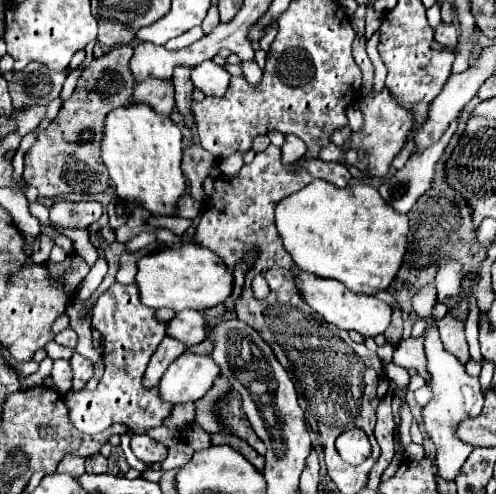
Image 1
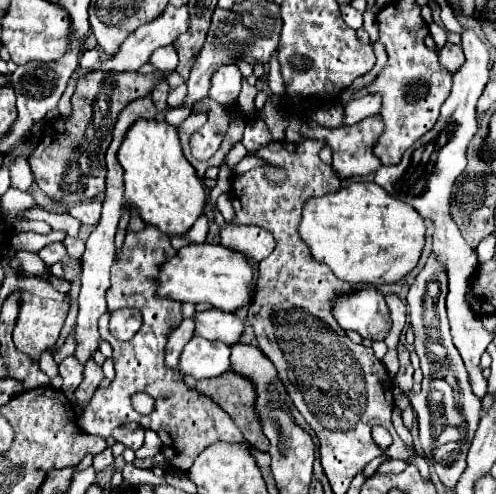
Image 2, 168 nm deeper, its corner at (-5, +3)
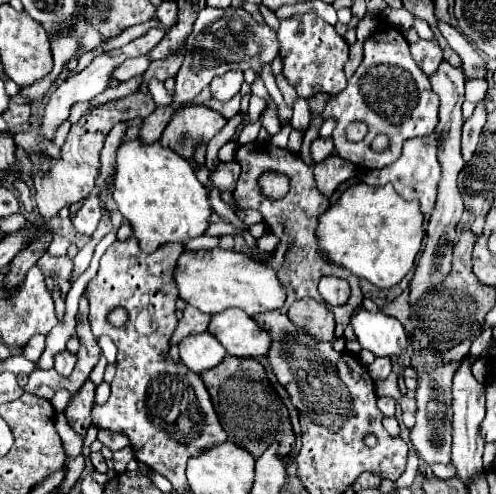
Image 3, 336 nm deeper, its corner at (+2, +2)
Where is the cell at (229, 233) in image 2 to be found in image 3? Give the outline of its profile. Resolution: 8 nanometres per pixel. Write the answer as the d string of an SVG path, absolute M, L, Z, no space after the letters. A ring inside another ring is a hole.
M265 233L263 237L259 237L257 239L257 251L261 251L261 253L271 253L275 247L277 247L277 243L279 243L279 239L273 235L273 233Z

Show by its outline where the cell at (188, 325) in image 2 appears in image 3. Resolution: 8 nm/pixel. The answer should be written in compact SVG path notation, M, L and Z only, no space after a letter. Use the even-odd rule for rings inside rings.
M187 305L185 311L183 311L183 319L179 321L179 325L177 325L173 337L169 339L169 343L177 345L183 337L187 337L191 333L203 333L207 329L207 325L209 325L209 315Z

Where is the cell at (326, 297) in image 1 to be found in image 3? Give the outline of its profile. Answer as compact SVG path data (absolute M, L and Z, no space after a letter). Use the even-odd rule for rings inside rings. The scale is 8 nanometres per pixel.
M359 309L357 315L351 317L353 331L363 349L375 353L377 357L401 357L405 351L405 329L403 325L381 311L371 313L367 309Z

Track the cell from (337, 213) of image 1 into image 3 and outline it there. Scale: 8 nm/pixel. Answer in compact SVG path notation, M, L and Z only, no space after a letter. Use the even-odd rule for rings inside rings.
M357 183L345 189L319 217L315 237L325 261L347 269L357 277L365 277L379 289L389 289L397 285L415 263L425 237L423 215L417 203L401 199L389 185L371 187Z

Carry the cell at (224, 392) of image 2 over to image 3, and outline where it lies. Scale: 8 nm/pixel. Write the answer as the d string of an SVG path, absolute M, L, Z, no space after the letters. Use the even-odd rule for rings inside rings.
M225 357L213 371L201 375L203 383L213 391L211 401L219 415L223 429L229 435L229 441L251 451L257 459L269 447L269 443L279 441L283 445L283 455L289 455L295 445L295 435L289 423L289 413L281 403L279 395L271 387L263 365L251 357Z

